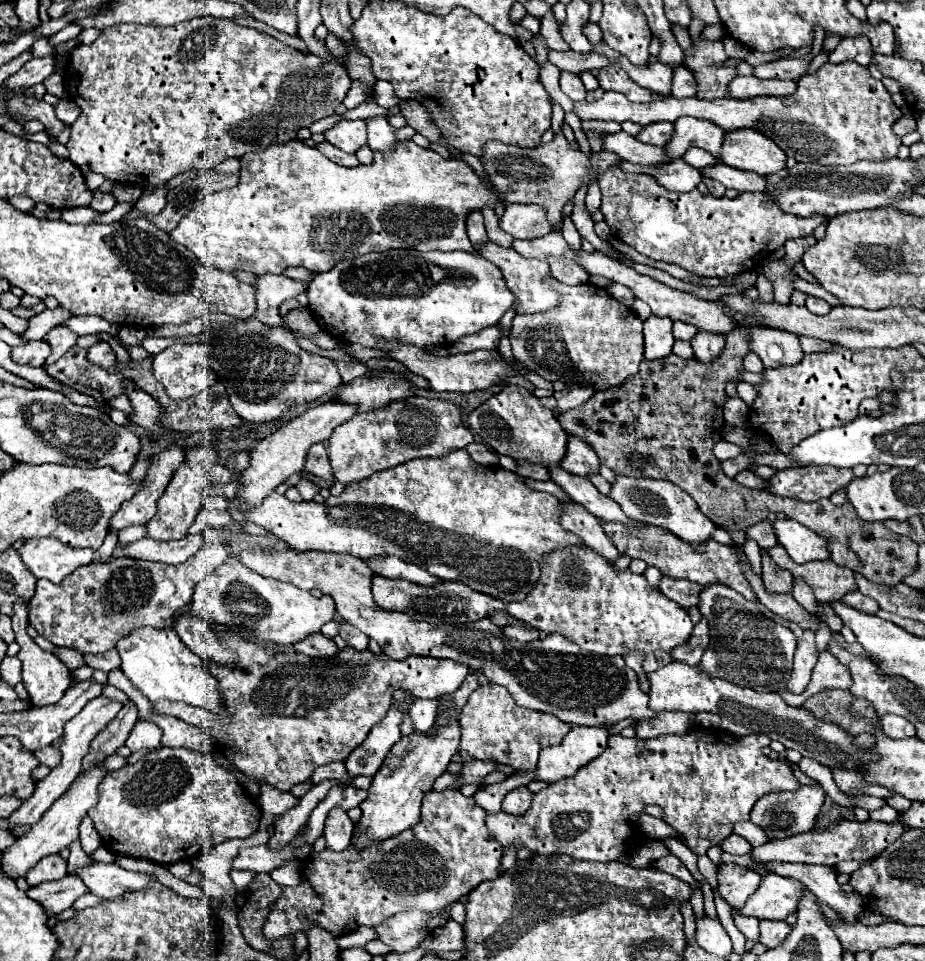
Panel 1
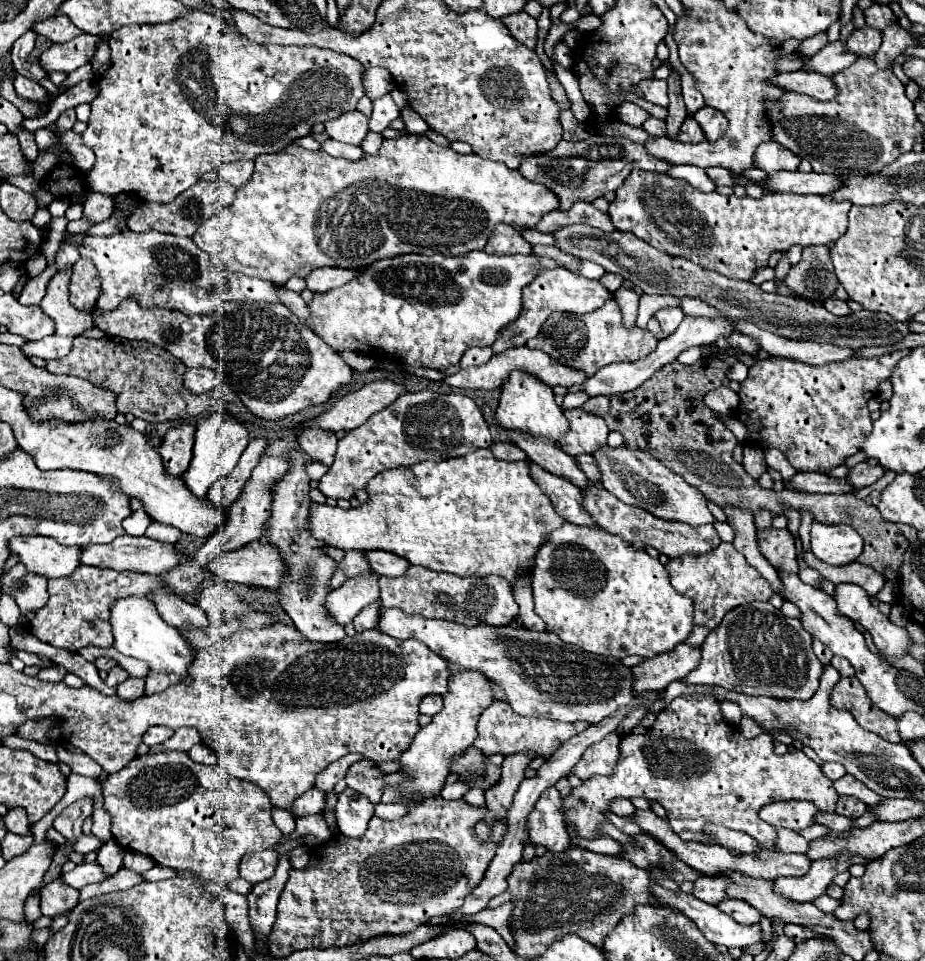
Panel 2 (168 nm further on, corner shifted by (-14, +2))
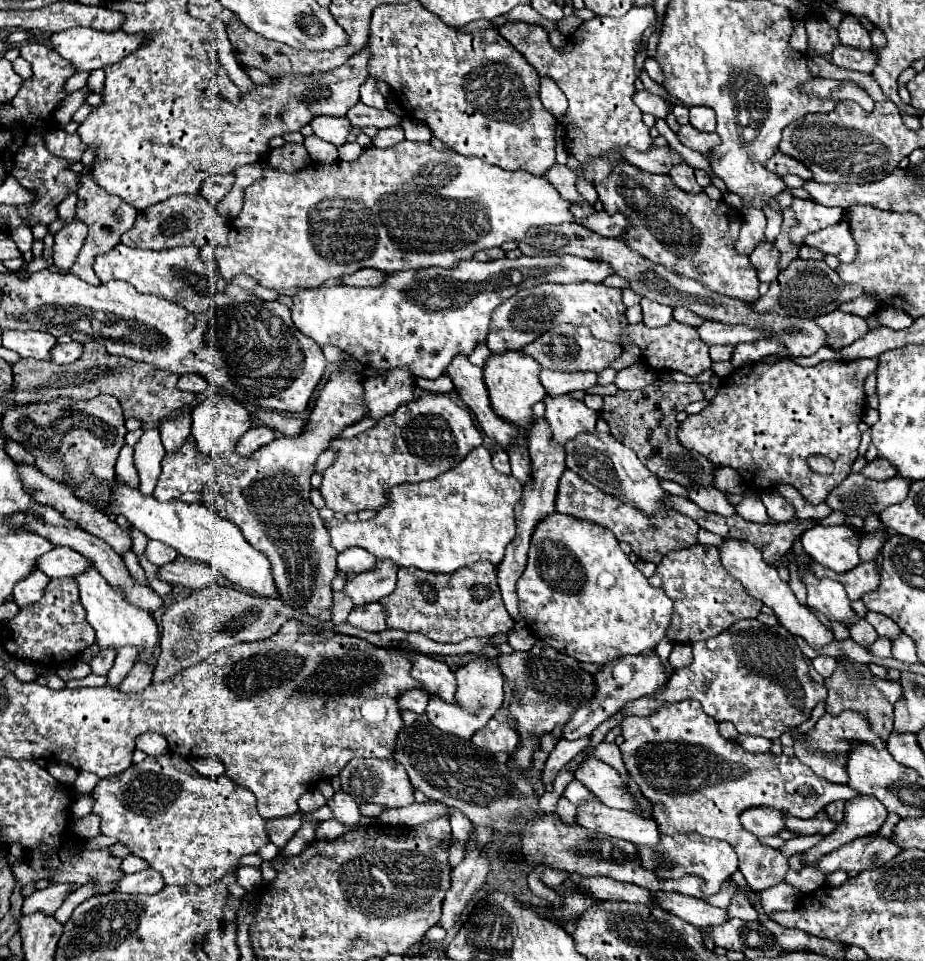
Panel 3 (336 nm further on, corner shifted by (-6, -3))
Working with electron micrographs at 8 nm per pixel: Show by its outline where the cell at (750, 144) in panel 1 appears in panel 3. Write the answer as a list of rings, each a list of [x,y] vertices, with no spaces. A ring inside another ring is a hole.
[[[776,151],[768,161],[766,161],[766,167],[778,175],[798,175],[802,177],[804,181],[810,181],[812,175],[810,175],[810,169],[804,167],[804,163],[798,163],[796,159],[790,159],[788,155],[782,155],[780,151]]]

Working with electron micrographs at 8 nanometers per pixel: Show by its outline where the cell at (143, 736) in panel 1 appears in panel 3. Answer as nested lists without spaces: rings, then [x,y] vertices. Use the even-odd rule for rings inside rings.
[[[142,733],[136,739],[136,749],[144,751],[146,755],[164,755],[168,749],[166,739],[160,733]]]

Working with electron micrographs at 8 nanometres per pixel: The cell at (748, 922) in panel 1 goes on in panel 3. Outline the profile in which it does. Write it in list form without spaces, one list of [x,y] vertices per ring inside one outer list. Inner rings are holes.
[[[650,891],[652,901],[660,905],[662,909],[670,911],[672,915],[678,915],[680,919],[686,919],[694,927],[706,927],[706,925],[720,925],[728,921],[726,909],[718,909],[708,905],[704,899],[696,897],[686,897],[678,893],[668,893],[668,891]]]

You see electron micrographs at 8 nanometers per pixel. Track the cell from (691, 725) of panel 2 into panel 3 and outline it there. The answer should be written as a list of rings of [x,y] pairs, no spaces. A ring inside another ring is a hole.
[[[684,699],[682,703],[666,703],[666,707],[660,707],[658,711],[654,711],[654,715],[646,715],[646,717],[626,717],[626,719],[622,721],[622,737],[624,737],[624,743],[620,745],[622,761],[624,761],[624,765],[628,765],[628,771],[630,771],[630,775],[636,779],[638,787],[642,789],[642,793],[654,803],[654,819],[656,819],[656,823],[658,823],[660,833],[664,833],[664,835],[676,835],[676,833],[692,833],[692,831],[694,831],[694,833],[700,833],[700,835],[704,835],[704,837],[722,839],[722,841],[730,843],[730,845],[734,847],[736,855],[738,855],[738,869],[745,877],[748,887],[750,887],[752,891],[758,891],[758,893],[784,881],[786,871],[788,871],[788,857],[784,857],[778,849],[772,849],[772,847],[762,845],[758,837],[750,835],[750,833],[740,825],[740,813],[742,813],[744,809],[766,805],[766,807],[774,807],[774,809],[784,811],[784,813],[790,813],[790,815],[798,815],[800,819],[810,819],[810,817],[814,817],[818,811],[822,811],[828,803],[838,801],[838,799],[848,801],[848,799],[854,799],[854,797],[858,795],[858,793],[856,793],[852,787],[848,787],[848,785],[838,785],[838,783],[834,785],[834,783],[828,783],[828,781],[822,779],[822,777],[816,777],[814,771],[812,771],[810,767],[802,765],[796,757],[786,757],[786,755],[776,757],[776,755],[772,755],[772,753],[748,753],[748,751],[744,751],[736,741],[724,739],[724,737],[718,733],[718,721],[714,721],[710,715],[706,715],[706,713],[702,711],[702,705],[700,705],[696,699]]]

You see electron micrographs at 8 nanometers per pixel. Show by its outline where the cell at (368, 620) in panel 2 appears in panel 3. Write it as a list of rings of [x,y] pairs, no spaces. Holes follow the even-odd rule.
[[[370,603],[362,607],[354,607],[348,615],[348,623],[354,627],[360,627],[364,631],[384,631],[386,627],[386,609],[380,603]]]

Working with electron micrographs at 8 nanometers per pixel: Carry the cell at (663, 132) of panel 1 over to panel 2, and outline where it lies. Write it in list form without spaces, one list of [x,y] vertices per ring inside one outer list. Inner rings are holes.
[[[688,116],[688,118],[684,120],[684,124],[680,126],[680,132],[676,134],[676,138],[678,138],[680,142],[702,142],[702,140],[704,140],[704,132],[702,132],[702,128],[698,126],[698,122],[696,122],[692,116]]]

